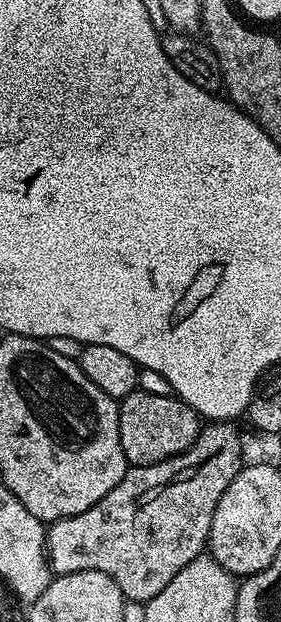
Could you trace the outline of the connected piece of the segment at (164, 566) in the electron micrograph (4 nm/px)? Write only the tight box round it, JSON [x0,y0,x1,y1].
[46,422,244,602]

